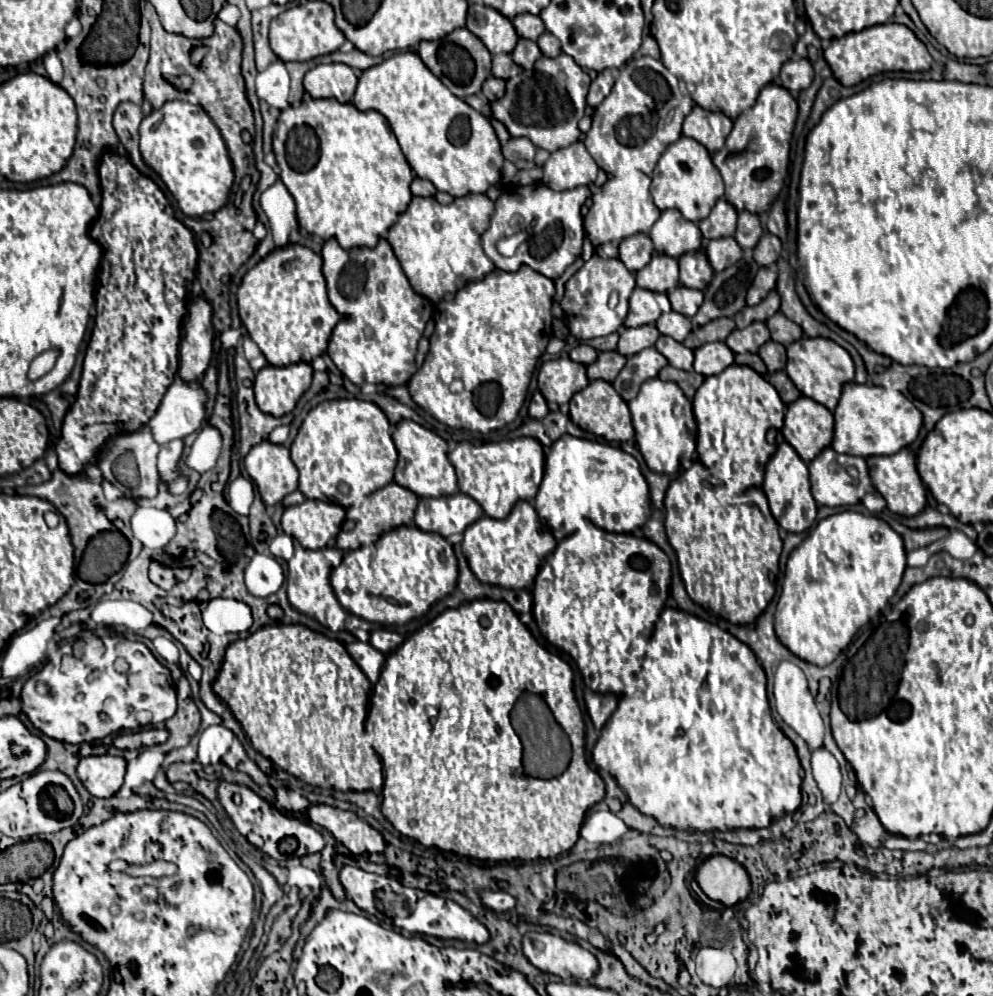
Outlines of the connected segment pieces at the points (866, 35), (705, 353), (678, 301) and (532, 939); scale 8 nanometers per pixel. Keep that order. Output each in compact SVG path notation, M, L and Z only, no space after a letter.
M877 24L869 26L861 32L845 34L843 38L833 38L831 44L825 48L825 60L833 70L833 76L843 86L855 86L869 76L885 70L901 70L901 72L917 72L931 68L931 54L927 52L925 44L903 24Z
M709 342L695 348L695 372L703 376L713 376L723 372L733 364L735 354L725 342Z
M677 286L673 292L667 294L671 300L673 310L685 314L685 316L693 316L697 312L697 308L703 302L703 292L697 288L689 288L689 286Z
M527 932L523 936L523 954L527 956L527 960L535 968L539 968L543 972L549 972L549 974L555 974L555 976L561 976L563 980L565 978L589 980L593 976L593 972L597 970L597 958L589 950L579 946L577 942L563 940L555 934L549 934L549 932Z

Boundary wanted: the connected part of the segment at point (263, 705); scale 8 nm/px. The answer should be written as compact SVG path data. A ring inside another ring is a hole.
M277 622L263 626L247 638L235 640L227 646L223 664L213 682L213 690L233 712L253 748L299 780L311 786L357 792L383 786L381 758L365 740L363 724L357 722L357 712L367 710L371 682L341 642L301 624ZM353 684L359 684L359 698L353 694Z

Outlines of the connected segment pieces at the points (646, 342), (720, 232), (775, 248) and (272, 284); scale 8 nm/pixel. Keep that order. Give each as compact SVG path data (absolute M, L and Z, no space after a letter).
M645 324L645 326L637 326L637 328L625 326L619 330L617 352L621 352L623 356L633 356L633 354L641 352L643 348L653 346L657 338L659 338L659 330L655 328L655 324Z
M717 200L717 204L713 206L711 214L707 218L703 218L697 226L703 234L705 240L711 238L723 238L723 236L733 236L735 228L737 228L737 210L733 204L729 204L727 200Z
M765 232L761 236L761 240L757 242L757 246L753 248L753 258L759 266L771 266L777 262L781 252L781 240L769 232Z
M287 244L269 252L243 276L237 290L239 318L271 366L313 362L327 348L331 330L341 316L327 300L321 262L311 248Z

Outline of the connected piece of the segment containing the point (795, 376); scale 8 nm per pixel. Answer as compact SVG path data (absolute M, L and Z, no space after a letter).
M805 336L787 346L787 358L789 360L787 360L785 372L789 374L793 384L801 390L801 394L817 400L829 410L835 410L843 384L851 382L855 374L855 366L853 366L849 352L829 338L807 338Z

